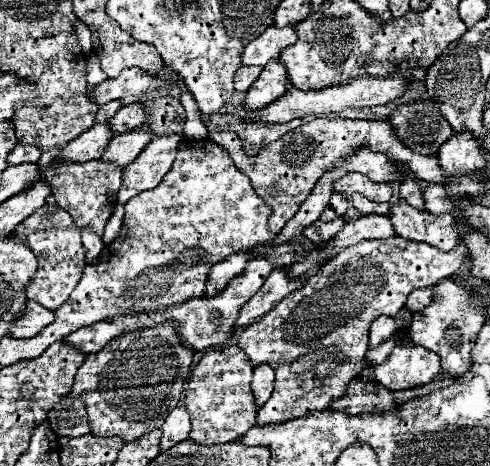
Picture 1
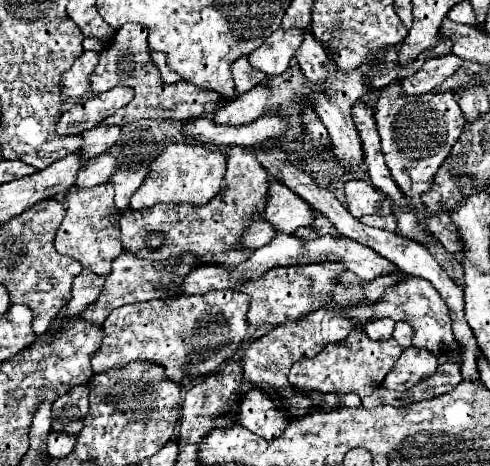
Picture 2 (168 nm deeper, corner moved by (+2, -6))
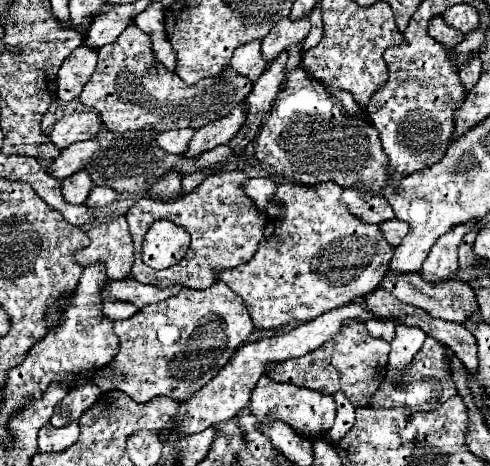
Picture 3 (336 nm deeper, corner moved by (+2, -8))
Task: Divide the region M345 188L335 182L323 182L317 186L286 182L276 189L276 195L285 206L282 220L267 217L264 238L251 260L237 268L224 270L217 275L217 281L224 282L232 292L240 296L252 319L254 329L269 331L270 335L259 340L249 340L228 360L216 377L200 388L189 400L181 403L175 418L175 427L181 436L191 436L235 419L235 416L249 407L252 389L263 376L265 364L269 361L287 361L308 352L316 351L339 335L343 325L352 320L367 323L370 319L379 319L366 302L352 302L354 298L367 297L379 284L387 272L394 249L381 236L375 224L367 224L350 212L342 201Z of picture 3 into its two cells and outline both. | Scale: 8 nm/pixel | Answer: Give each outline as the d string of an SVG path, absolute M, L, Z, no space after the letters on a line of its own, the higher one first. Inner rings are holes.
M286 182L276 189L276 195L285 206L282 220L267 217L264 238L251 260L237 268L224 270L217 281L224 282L232 292L240 296L252 319L254 329L275 334L299 323L312 320L324 312L349 304L354 298L367 297L387 272L394 249L381 236L375 224L367 224L350 212L342 201L345 188L335 182L323 182L317 186Z
M350 302L340 308L324 312L320 316L307 320L306 322L293 325L289 329L277 331L260 338L259 340L249 340L228 360L216 377L208 384L200 388L189 400L181 403L178 414L175 418L175 427L181 436L191 436L206 430L211 426L219 425L235 419L235 416L249 407L252 389L263 376L265 364L269 361L287 361L300 356L305 356L308 352L316 351L328 343L332 337L339 335L343 325L352 320L357 323L367 323L367 320L379 319L379 316L372 312L366 302Z

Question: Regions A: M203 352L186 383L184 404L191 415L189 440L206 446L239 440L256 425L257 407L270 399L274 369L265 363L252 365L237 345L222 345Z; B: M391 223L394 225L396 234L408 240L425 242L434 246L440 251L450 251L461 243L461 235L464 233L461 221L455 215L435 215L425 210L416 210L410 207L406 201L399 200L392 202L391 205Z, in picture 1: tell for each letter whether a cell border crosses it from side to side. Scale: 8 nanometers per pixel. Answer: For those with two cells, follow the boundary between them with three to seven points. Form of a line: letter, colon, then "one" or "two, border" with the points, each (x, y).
A: two, border (253, 365), (250, 387), (257, 406)
B: one

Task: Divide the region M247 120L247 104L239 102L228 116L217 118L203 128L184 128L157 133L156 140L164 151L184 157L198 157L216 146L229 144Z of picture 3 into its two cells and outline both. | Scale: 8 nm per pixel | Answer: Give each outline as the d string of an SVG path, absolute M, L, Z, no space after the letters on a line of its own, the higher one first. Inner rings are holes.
M239 102L228 116L217 118L203 128L196 129L187 153L184 157L198 157L202 152L212 150L216 146L229 144L234 136L238 135L247 120L247 104Z
M195 128L167 130L157 133L156 140L164 151L183 155L187 153L188 145L190 145L195 133Z

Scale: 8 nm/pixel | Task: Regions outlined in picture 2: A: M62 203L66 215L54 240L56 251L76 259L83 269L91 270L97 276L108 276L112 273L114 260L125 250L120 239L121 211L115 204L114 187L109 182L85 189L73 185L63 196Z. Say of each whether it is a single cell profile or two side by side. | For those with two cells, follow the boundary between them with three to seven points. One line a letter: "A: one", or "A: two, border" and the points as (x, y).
A: one

